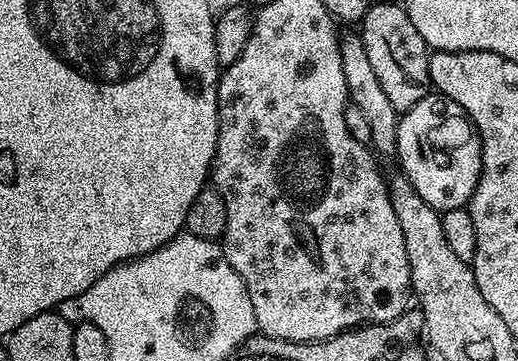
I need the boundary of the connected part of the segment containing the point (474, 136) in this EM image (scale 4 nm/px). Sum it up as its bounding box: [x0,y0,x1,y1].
[396,91,482,211]

